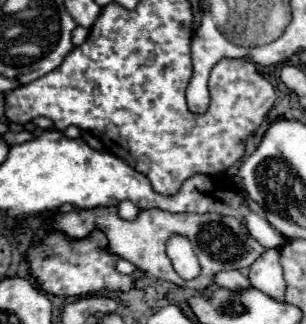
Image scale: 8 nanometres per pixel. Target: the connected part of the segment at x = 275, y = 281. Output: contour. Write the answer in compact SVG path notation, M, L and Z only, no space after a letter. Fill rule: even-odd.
M268 249L252 267L250 267L250 283L254 289L270 295L276 301L284 299L286 281L282 275L280 253L276 249Z

